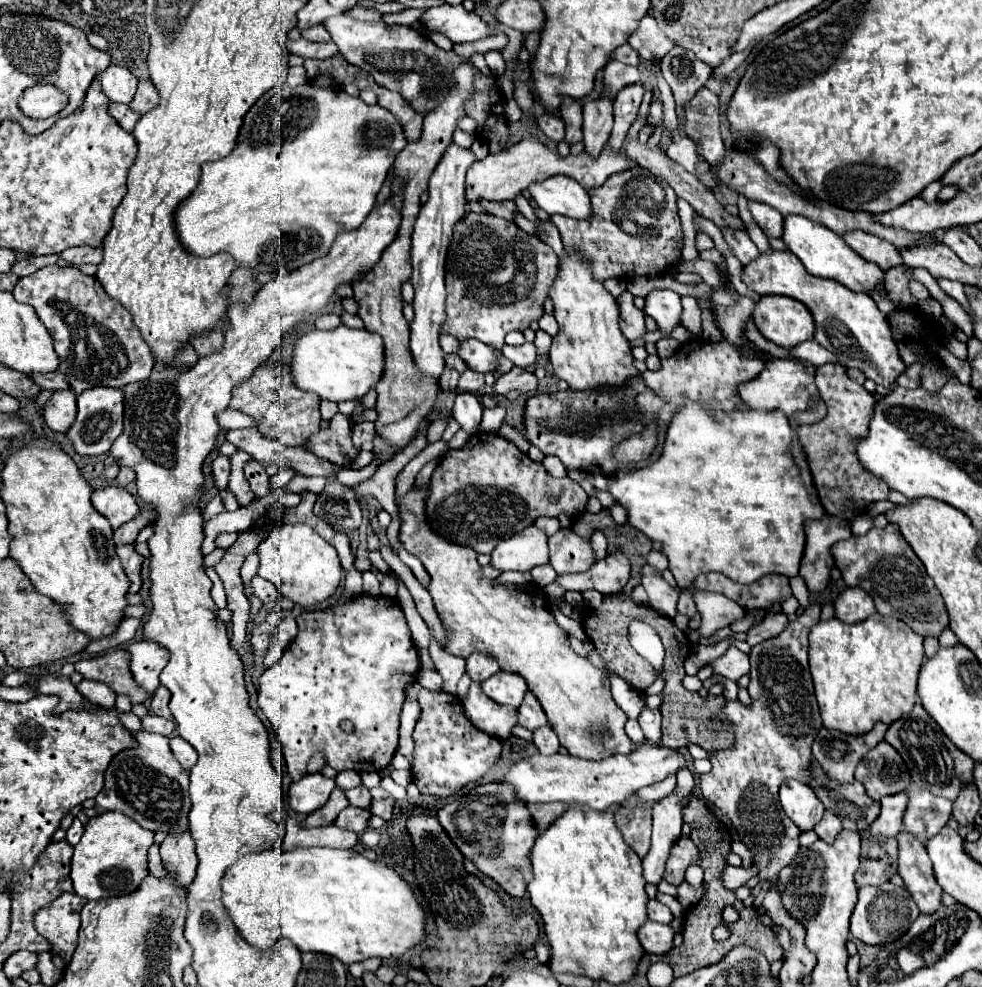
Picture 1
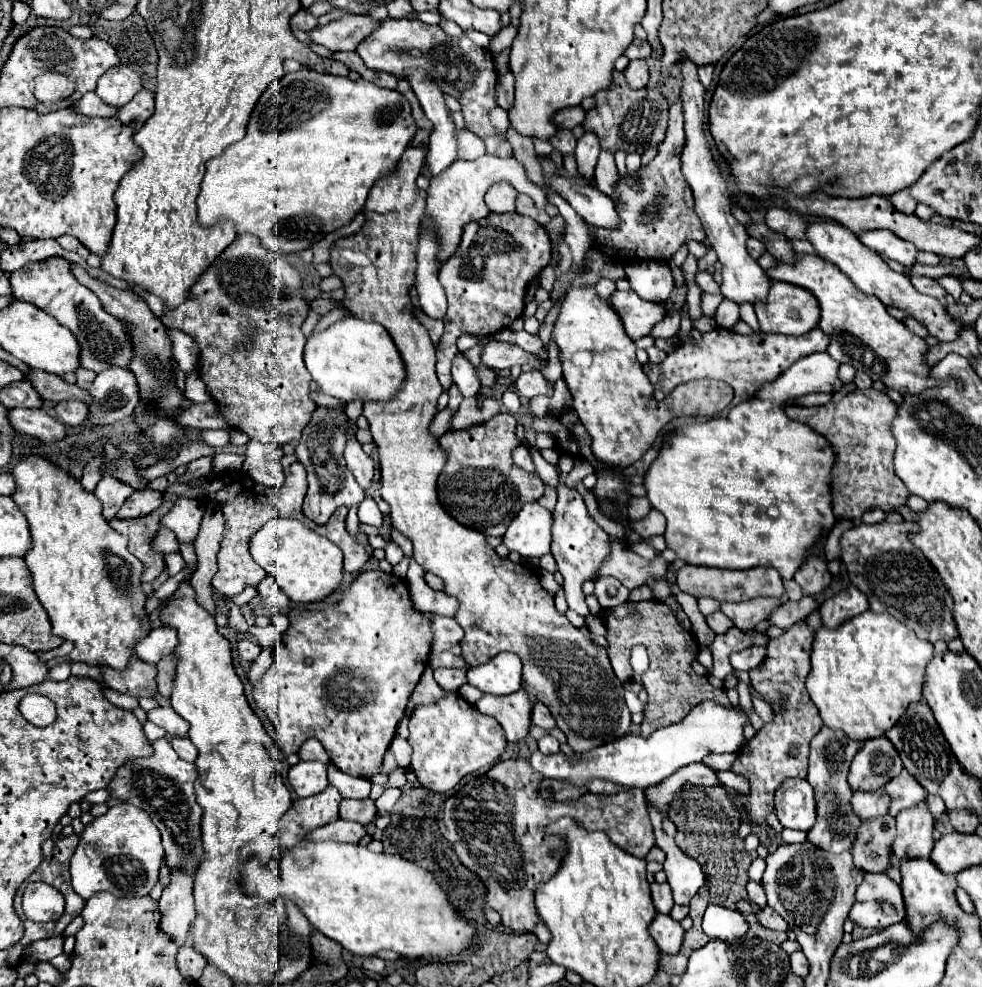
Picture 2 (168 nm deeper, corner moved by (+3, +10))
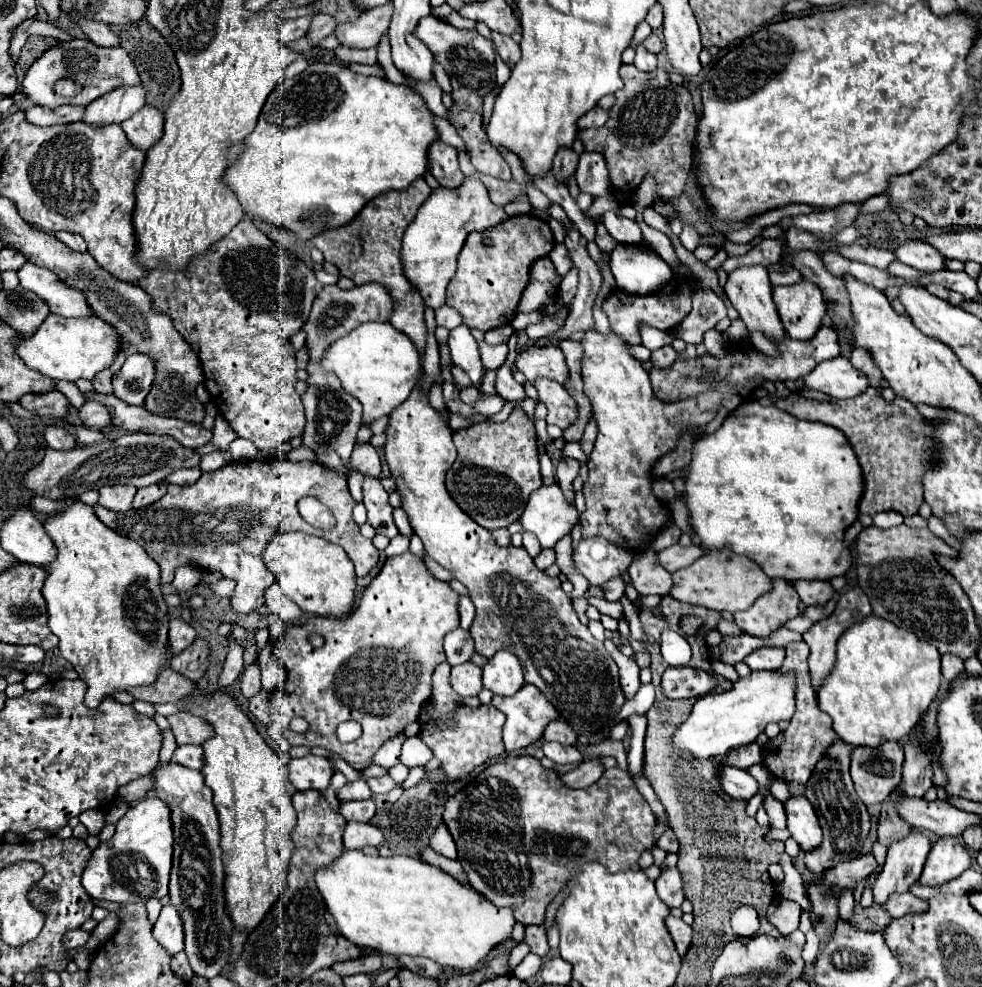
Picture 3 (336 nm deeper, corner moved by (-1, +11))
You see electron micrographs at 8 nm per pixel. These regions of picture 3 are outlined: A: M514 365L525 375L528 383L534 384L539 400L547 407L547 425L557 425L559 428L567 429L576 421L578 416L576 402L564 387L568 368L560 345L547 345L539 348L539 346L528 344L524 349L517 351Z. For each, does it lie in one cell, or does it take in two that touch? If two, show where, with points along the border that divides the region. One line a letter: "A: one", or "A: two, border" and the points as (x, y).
A: two, border (533, 383), (538, 377), (544, 376), (556, 380), (563, 385)

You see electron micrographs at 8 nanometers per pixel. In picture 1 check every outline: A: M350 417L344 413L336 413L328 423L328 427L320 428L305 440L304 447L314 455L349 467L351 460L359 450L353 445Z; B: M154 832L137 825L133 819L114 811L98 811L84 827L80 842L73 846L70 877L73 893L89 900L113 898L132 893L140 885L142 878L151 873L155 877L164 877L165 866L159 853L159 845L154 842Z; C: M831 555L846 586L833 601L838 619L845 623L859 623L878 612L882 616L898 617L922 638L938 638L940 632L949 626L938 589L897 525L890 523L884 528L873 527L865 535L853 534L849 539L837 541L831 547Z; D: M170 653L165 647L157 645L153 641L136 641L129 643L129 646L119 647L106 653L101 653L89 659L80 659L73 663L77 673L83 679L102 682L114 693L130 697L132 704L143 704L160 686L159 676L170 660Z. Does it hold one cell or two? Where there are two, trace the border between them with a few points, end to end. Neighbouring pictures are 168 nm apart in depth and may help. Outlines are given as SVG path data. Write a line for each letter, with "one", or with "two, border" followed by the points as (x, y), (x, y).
A: one
B: two, border (154, 842), (146, 851), (146, 868), (149, 871)
C: two, border (846, 587), (859, 586), (863, 588), (872, 598), (877, 611)
D: two, border (126, 647), (130, 656), (128, 668), (131, 677), (151, 695)

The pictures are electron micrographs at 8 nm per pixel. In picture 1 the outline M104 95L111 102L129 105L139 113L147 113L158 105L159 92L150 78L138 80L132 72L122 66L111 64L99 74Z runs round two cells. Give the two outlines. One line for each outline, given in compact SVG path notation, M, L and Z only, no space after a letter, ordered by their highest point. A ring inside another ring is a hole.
M111 64L99 74L104 95L111 102L129 105L136 94L138 78L122 66Z
M150 78L138 80L136 94L134 94L129 107L137 111L139 116L141 116L158 105L159 97L158 88L156 88Z

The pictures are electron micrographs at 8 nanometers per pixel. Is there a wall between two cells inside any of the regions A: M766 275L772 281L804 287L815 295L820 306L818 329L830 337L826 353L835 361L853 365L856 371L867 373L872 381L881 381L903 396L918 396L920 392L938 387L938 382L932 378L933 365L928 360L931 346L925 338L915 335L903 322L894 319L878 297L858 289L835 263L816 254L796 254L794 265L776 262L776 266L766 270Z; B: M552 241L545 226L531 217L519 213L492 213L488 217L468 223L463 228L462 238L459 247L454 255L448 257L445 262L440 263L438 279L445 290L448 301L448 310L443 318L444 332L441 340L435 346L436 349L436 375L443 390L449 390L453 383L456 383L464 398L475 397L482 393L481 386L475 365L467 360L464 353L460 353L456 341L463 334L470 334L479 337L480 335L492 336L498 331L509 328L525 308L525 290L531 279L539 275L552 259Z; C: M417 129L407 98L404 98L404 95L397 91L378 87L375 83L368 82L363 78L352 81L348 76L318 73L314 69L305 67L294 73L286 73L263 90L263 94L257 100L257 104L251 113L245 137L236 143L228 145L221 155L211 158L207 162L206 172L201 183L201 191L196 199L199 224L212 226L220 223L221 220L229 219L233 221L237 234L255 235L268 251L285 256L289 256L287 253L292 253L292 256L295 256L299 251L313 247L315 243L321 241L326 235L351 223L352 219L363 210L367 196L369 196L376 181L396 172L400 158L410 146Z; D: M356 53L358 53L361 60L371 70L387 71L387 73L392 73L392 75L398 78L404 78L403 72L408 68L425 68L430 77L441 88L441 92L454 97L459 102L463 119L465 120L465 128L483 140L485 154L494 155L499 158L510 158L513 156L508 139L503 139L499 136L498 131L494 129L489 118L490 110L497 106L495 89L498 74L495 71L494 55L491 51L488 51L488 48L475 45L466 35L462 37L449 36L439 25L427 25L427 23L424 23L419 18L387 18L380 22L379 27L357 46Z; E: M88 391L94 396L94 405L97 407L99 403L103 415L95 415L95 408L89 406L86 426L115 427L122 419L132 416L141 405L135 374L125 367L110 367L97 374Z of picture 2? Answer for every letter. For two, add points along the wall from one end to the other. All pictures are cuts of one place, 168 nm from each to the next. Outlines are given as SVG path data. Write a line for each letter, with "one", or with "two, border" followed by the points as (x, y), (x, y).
A: one
B: two, border (458, 351), (451, 360), (450, 370), (453, 382)
C: one
D: one
E: one

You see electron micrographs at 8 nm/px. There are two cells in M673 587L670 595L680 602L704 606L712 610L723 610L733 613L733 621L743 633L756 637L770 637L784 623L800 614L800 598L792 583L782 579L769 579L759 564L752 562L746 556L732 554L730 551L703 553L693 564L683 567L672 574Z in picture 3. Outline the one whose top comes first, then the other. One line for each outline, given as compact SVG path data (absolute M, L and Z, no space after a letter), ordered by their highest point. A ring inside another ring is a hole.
M730 551L703 553L693 564L673 572L672 579L672 598L719 613L723 610L732 613L748 610L757 598L771 592L773 587L773 579L767 577L759 564Z
M773 579L771 592L755 600L748 610L733 613L733 621L743 633L756 637L770 637L784 623L800 614L800 598L792 583Z

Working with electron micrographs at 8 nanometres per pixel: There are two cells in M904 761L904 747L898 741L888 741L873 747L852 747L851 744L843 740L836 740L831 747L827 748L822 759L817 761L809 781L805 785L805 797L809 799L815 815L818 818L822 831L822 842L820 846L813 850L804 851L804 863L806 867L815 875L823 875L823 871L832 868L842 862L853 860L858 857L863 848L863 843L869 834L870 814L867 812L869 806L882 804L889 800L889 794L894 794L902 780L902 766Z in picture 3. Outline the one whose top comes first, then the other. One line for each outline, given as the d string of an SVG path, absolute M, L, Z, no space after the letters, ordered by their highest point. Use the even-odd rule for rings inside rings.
M836 740L817 761L809 781L805 785L805 797L809 799L822 831L822 842L813 850L804 851L804 863L815 875L842 862L858 857L869 834L870 814L857 794L850 775L851 753L854 747L843 740Z
M888 741L873 747L854 747L851 753L850 775L854 788L867 807L882 804L889 800L889 794L894 794L902 780L902 766L904 761L904 747L898 741Z

